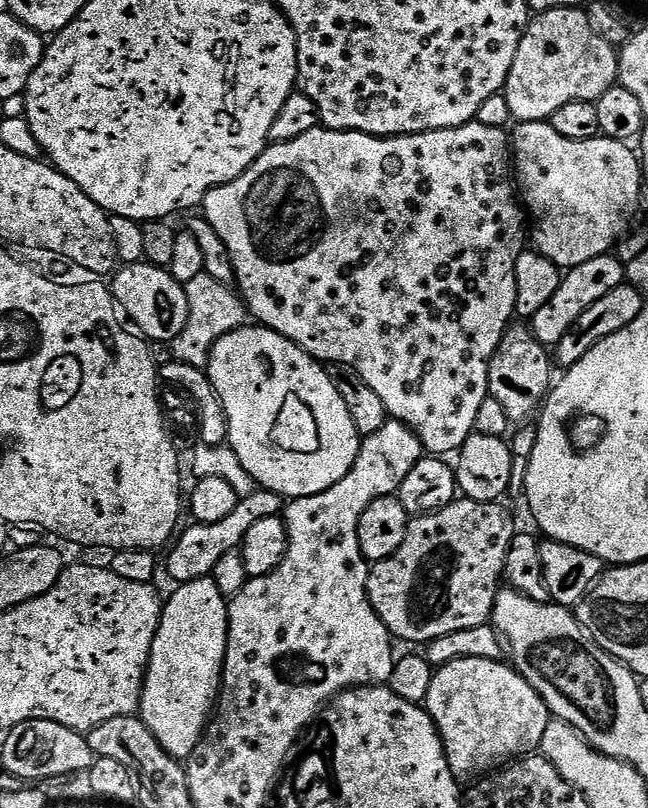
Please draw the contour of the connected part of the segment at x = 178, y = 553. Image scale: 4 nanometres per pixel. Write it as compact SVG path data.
M253 490L241 498L238 506L234 506L232 513L226 518L222 518L222 522L193 523L182 534L180 540L171 545L171 548L173 547L172 553L168 556L169 574L176 579L177 585L211 577L214 566L218 566L218 558L223 558L225 554L237 551L243 545L246 534L250 534L250 526L254 526L254 522L262 522L262 518L280 516L285 507L285 497L278 495L278 493Z

